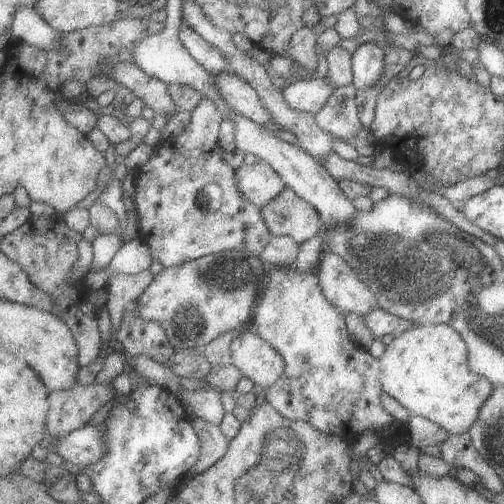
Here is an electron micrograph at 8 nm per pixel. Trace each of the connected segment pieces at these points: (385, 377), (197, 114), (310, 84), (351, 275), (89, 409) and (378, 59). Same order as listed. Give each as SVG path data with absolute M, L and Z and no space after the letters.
M447 324L417 325L385 345L379 359L382 390L411 413L427 418L450 435L466 434L480 414L480 406L495 389L485 376L468 368L468 350L460 334Z
M202 97L191 112L191 119L179 136L168 138L157 145L150 160L140 167L136 180L135 206L140 224L138 237L151 250L153 258L160 260L163 268L180 266L188 260L231 250L248 252L259 258L270 244L272 231L266 226L261 207L244 198L236 184L236 171L222 158L218 142L220 124L224 114L210 98Z
M326 76L308 81L296 81L292 88L283 92L283 96L290 104L290 108L315 114L330 100L334 89L336 86L332 84L329 76Z
M327 249L322 252L321 257L317 266L319 270L316 274L318 275L320 290L322 290L322 294L328 299L328 302L331 302L344 314L351 312L360 316L364 316L378 307L374 292L358 278L354 268L348 266L347 259L342 260L340 256Z
M78 381L70 390L50 392L48 431L55 440L70 436L72 430L84 427L100 408L116 396L111 385L85 385Z
M362 43L352 55L353 84L357 90L372 88L384 74L384 52L377 44Z

